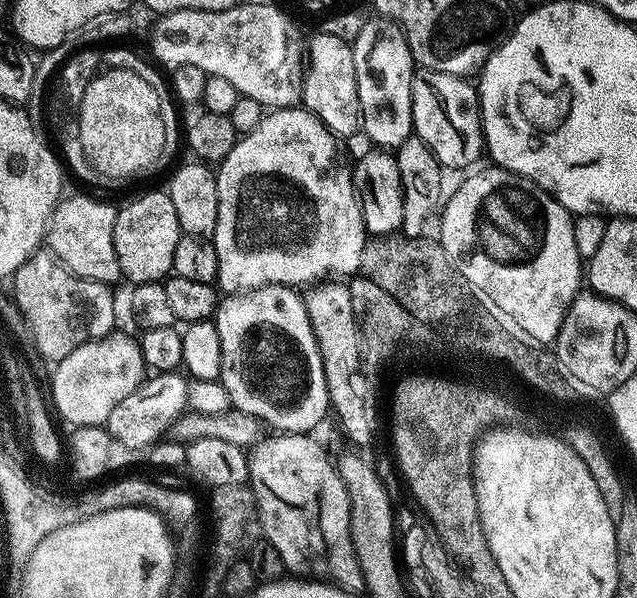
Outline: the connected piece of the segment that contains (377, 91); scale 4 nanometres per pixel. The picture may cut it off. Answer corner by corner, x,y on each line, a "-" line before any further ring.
367,18
359,36
352,42
361,107
361,130
371,139
371,144
382,149
397,149
404,140
411,138
412,81
416,64
406,32
393,18

